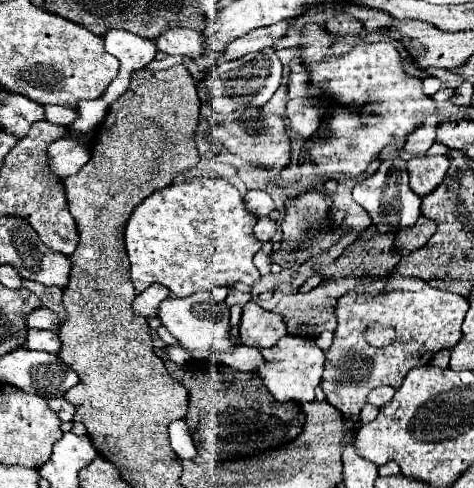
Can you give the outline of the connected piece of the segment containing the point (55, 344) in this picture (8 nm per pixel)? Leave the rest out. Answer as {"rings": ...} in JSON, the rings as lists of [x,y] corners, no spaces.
{"rings":[[[28,329],[28,331],[26,331],[26,349],[58,353],[58,351],[60,351],[60,339],[58,339],[56,331]]]}

